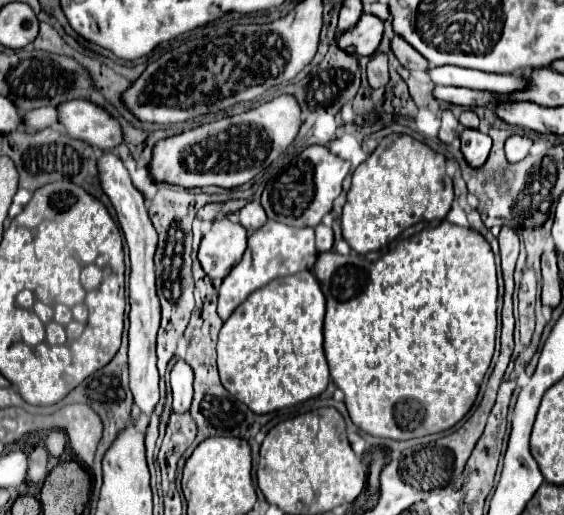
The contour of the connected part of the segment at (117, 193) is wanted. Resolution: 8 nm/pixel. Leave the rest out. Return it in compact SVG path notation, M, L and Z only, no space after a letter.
M104 154L98 160L100 182L104 192L108 194L110 202L116 208L122 232L128 240L130 248L130 346L128 346L128 360L130 360L130 390L134 396L134 404L140 408L142 414L152 414L158 404L158 370L156 370L156 332L160 328L160 302L156 296L154 286L154 252L156 252L156 230L148 218L148 210L144 204L144 196L134 188L128 170L124 168L122 160Z

